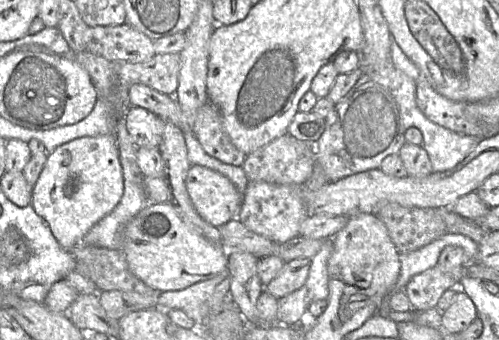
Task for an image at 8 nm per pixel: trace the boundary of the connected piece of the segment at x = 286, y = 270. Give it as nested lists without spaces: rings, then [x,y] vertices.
[[[310,258],[293,259],[264,287],[264,290],[280,299],[304,286],[310,269]]]

